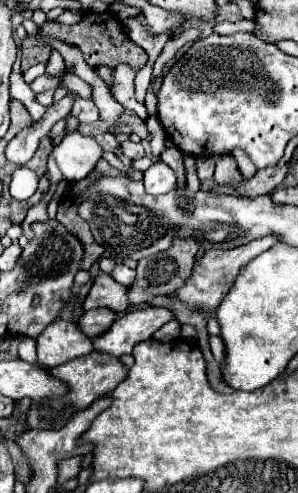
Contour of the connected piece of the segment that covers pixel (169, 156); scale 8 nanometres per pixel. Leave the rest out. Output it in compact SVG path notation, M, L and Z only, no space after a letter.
M176 147L166 148L160 155L160 160L171 167L171 169L179 178L179 184L185 182L185 174L183 174L183 160L180 152Z

